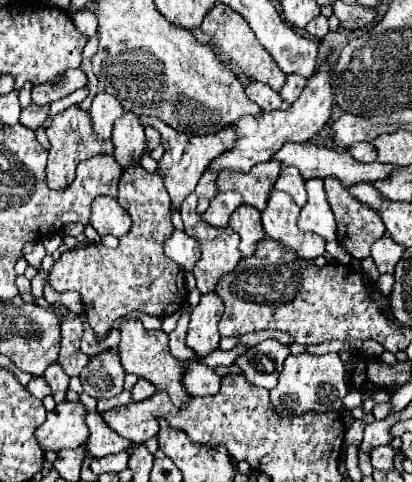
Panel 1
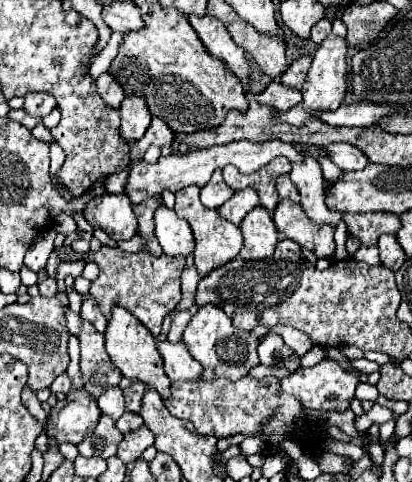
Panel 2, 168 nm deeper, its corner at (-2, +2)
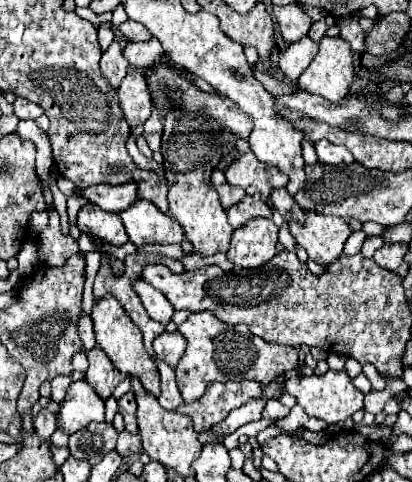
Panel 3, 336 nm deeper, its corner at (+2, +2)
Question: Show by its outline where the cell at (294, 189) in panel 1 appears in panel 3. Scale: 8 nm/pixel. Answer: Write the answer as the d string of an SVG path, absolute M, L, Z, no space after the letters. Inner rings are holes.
M276 188L276 190L272 190L270 200L272 200L272 204L276 206L276 210L278 210L282 216L286 216L286 214L294 208L294 198L286 192L286 188Z

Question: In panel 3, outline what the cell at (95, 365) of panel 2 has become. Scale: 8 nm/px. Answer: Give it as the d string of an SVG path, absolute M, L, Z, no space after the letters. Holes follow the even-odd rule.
M98 346L88 350L86 356L90 362L90 366L86 370L86 382L96 390L96 394L100 398L106 400L114 392L114 388L122 382L124 376L112 366L110 358Z

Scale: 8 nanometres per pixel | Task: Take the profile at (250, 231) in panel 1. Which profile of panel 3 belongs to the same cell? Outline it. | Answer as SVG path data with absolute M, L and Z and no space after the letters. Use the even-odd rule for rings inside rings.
M252 218L232 234L228 260L236 268L258 268L276 254L278 228L270 218Z

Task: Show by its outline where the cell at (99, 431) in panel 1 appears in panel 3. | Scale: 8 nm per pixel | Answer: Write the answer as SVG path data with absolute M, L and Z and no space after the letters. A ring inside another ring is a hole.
M92 422L84 430L74 432L70 436L70 454L78 460L86 460L92 466L104 458L104 454L112 452L116 446L118 432L112 422Z

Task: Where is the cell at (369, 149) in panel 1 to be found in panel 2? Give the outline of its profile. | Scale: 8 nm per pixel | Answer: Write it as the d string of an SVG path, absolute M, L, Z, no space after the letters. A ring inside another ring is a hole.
M346 142L328 144L326 152L328 152L328 158L340 170L362 170L368 164L368 158L364 158L364 154L360 154L360 150L356 150L354 146L350 146Z

